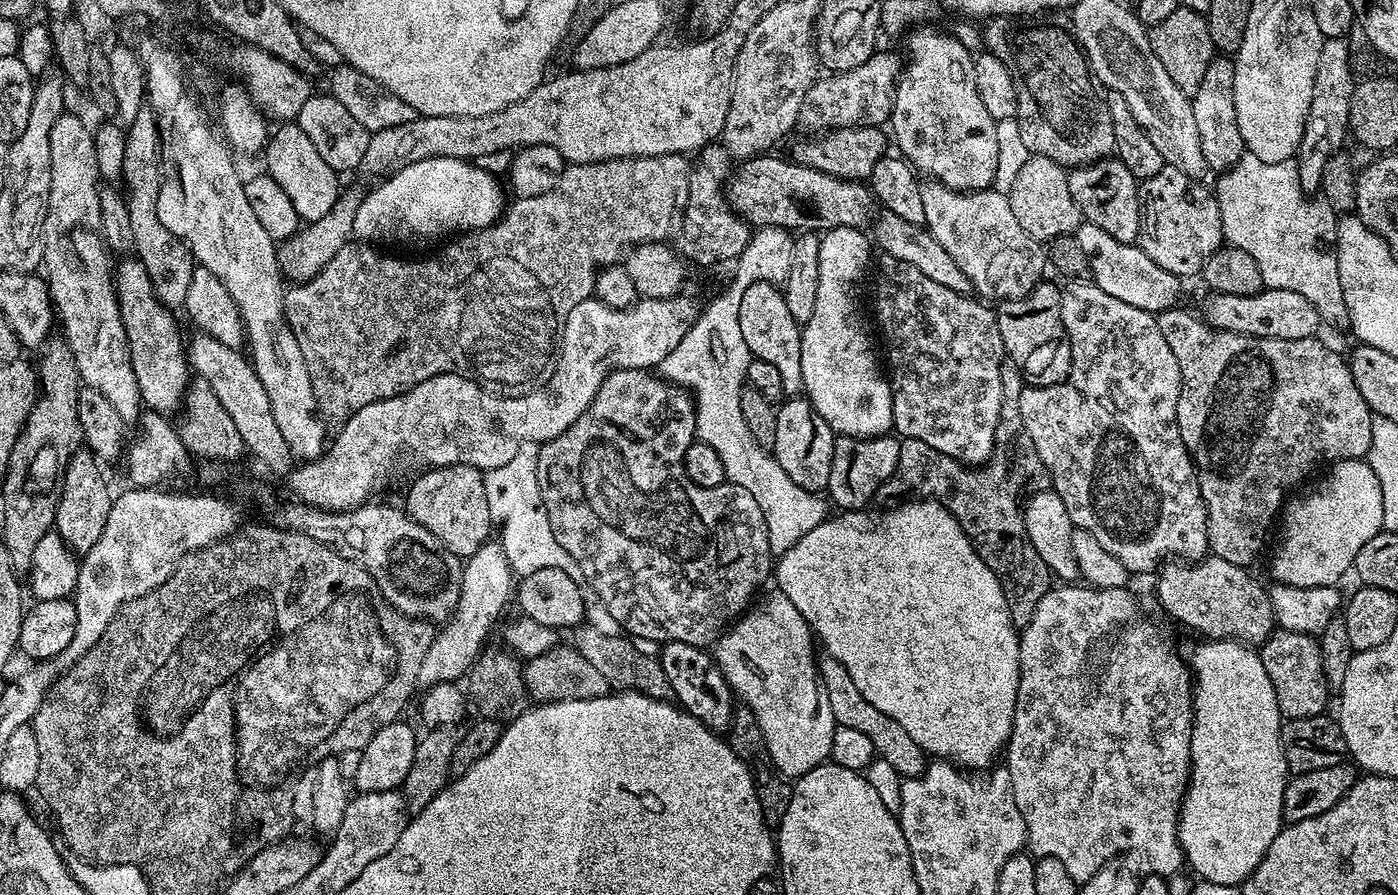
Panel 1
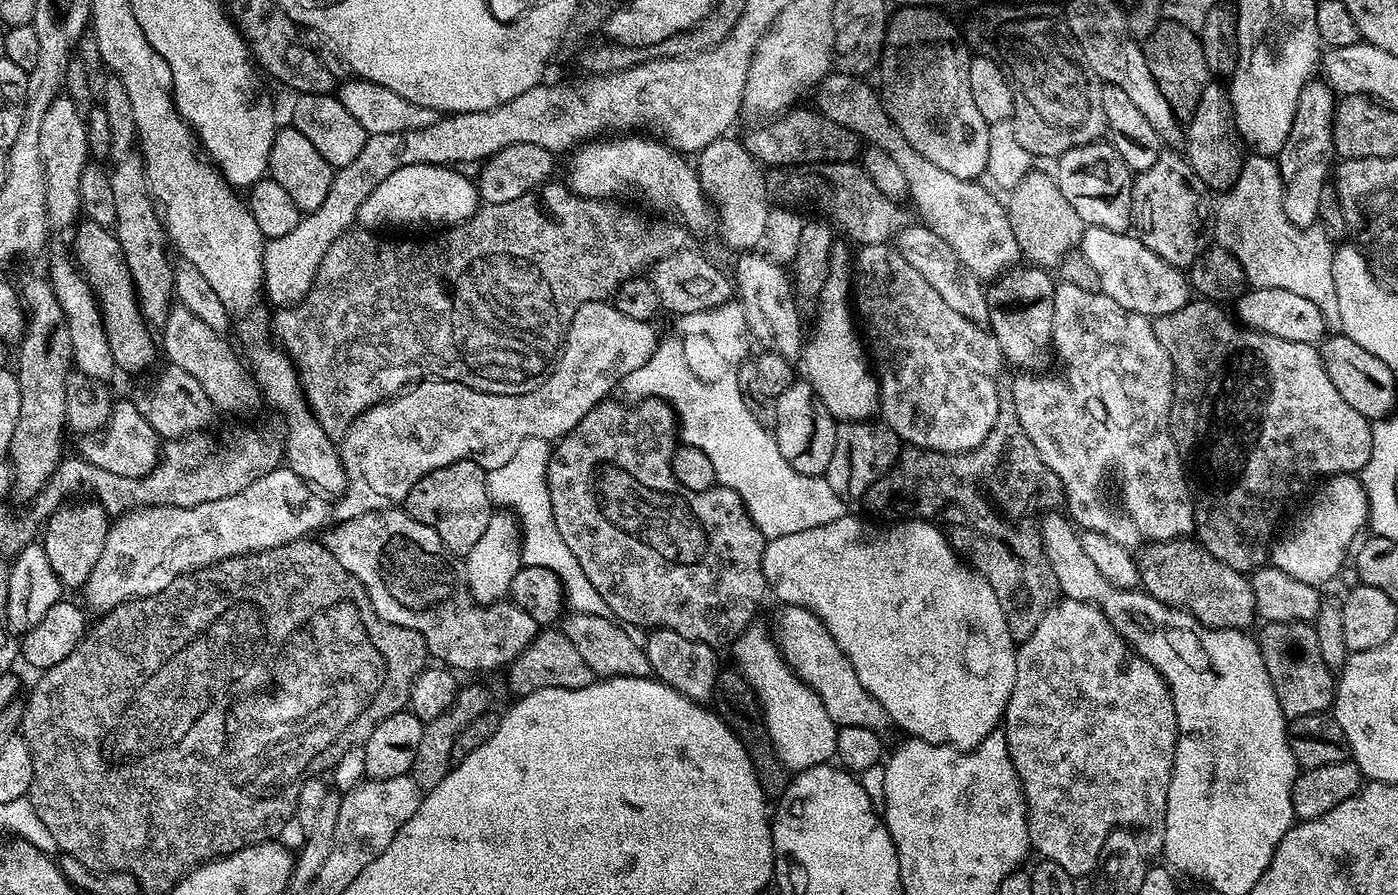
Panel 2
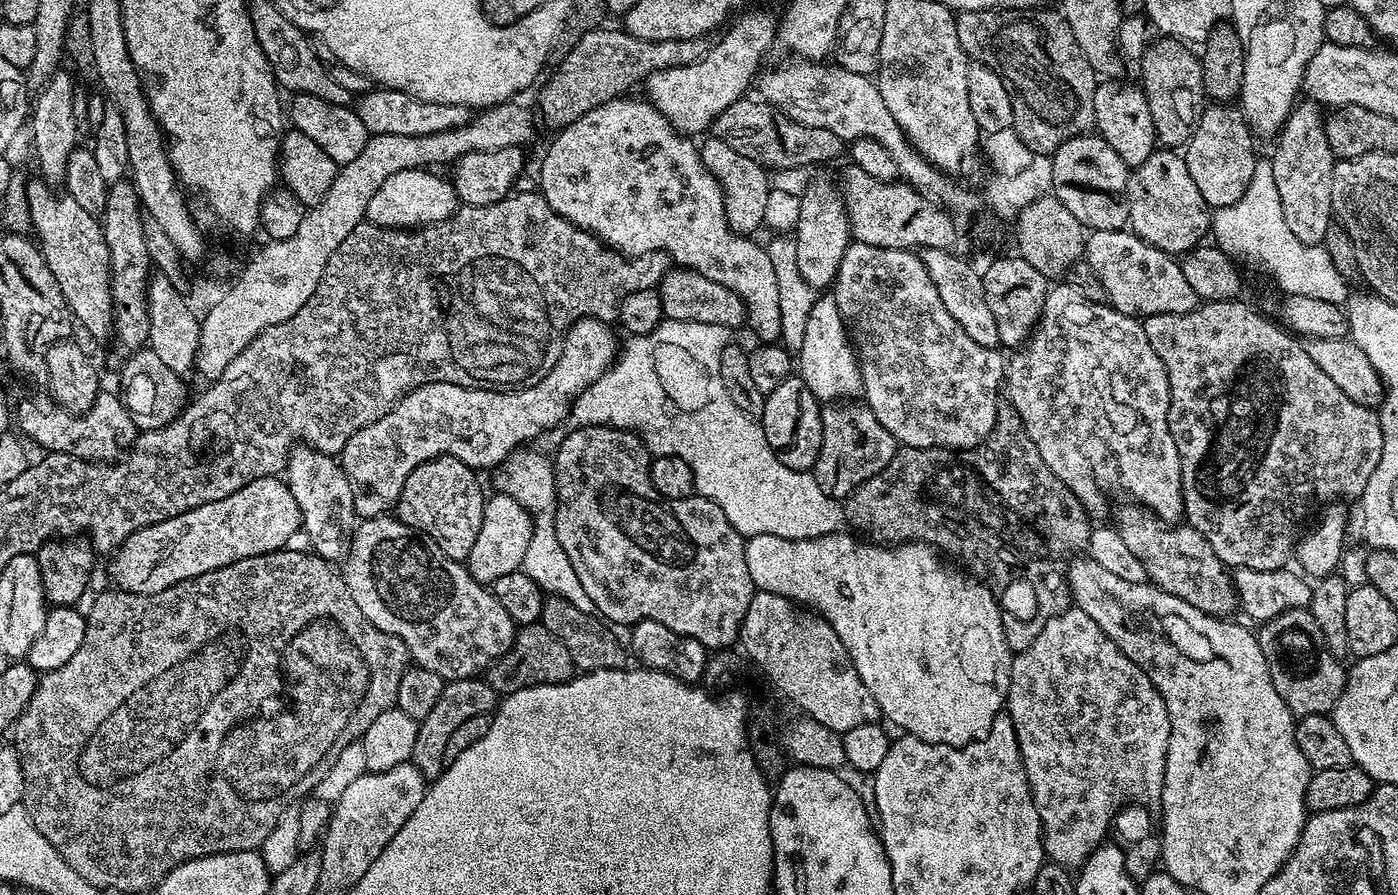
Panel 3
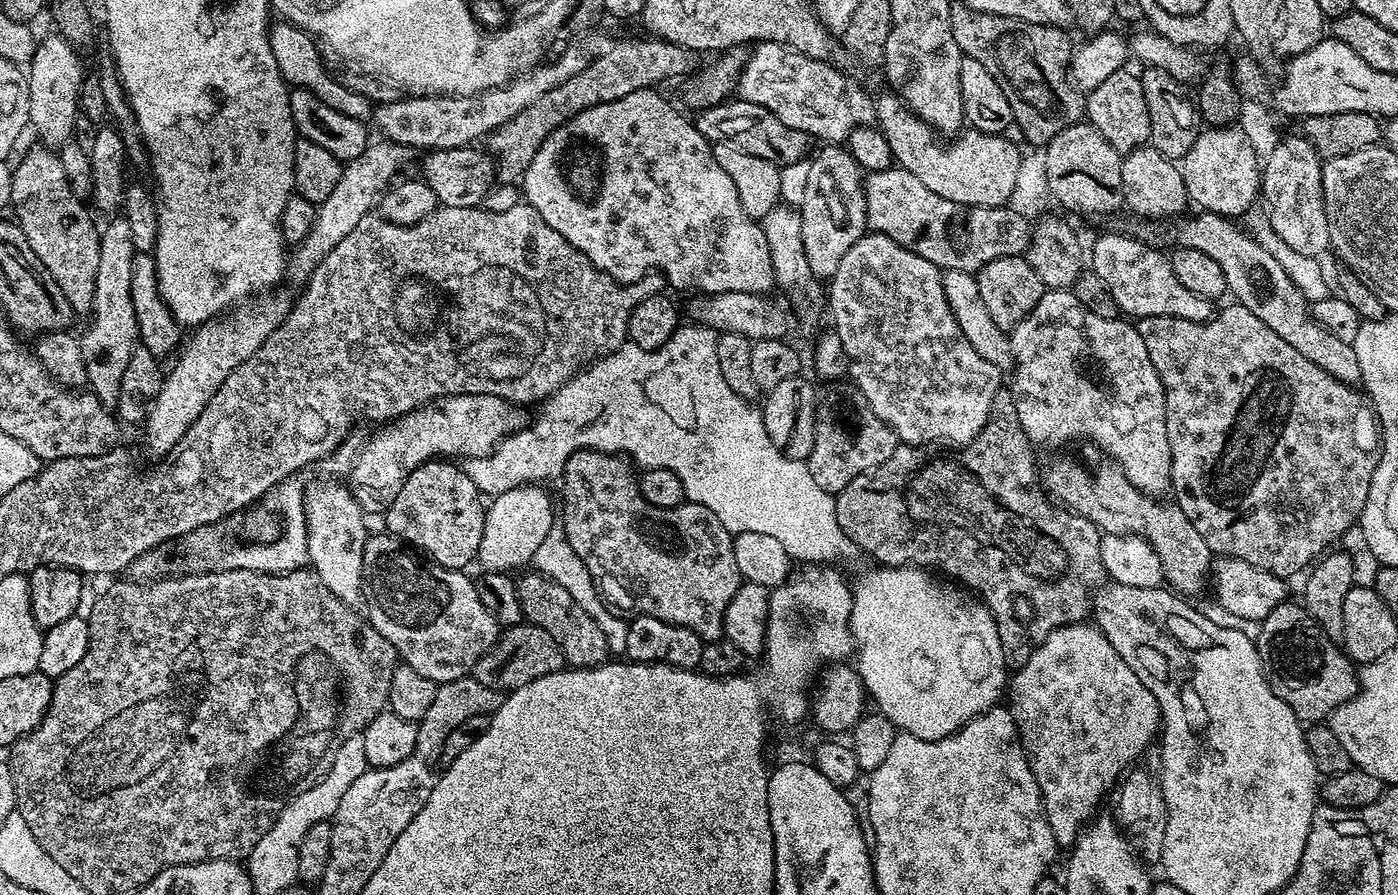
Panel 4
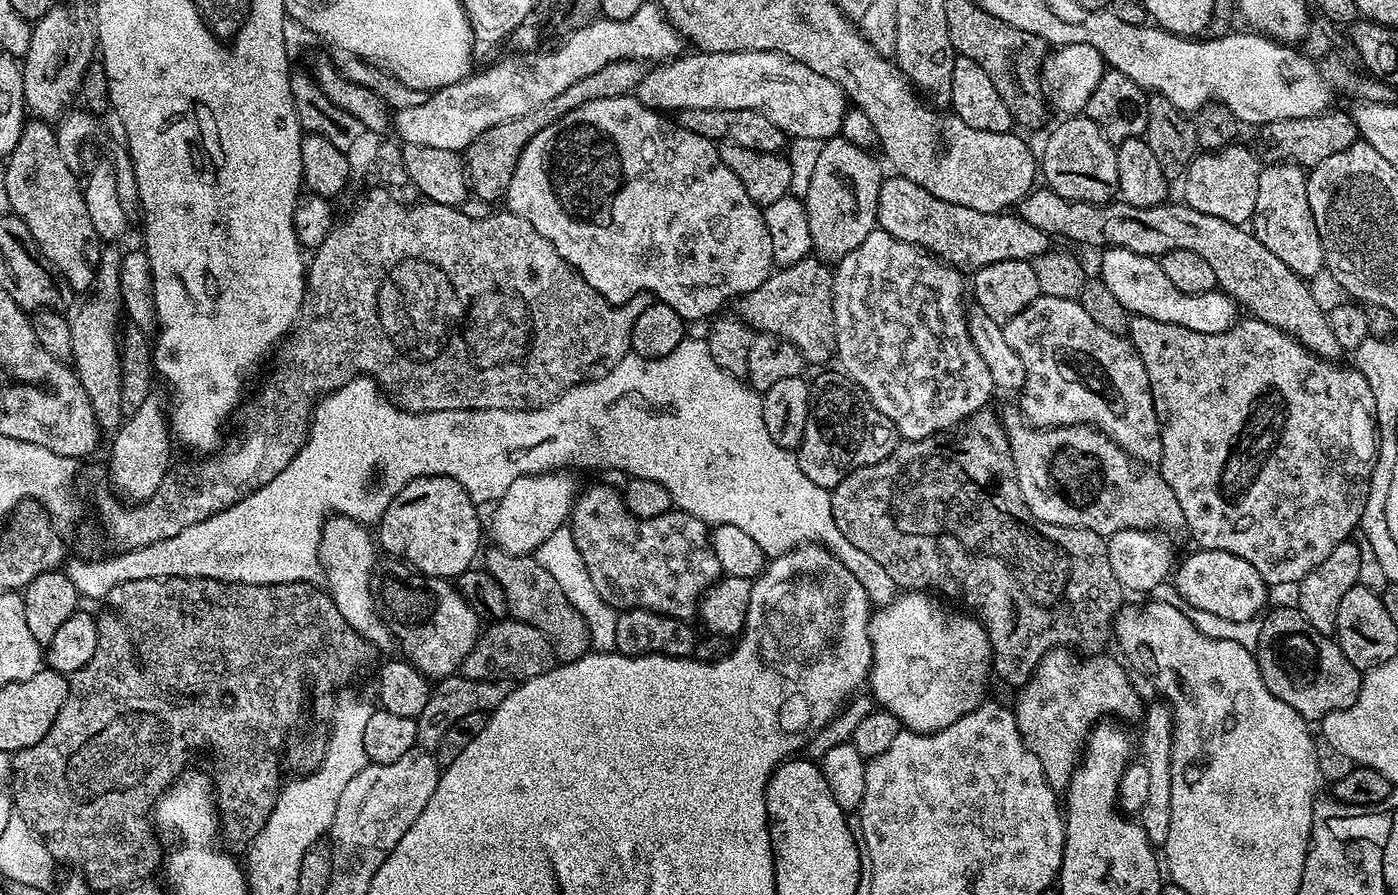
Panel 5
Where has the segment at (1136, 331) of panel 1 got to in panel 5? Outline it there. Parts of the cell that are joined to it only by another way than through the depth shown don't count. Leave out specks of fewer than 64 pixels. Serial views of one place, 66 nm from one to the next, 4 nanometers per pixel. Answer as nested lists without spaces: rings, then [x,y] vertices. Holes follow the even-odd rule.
[[[1040,295],[1034,303],[1026,306],[1026,310],[1022,310],[1022,314],[1014,314],[1014,318],[1010,318],[1008,323],[1004,325],[1004,333],[1006,334],[1006,342],[1010,342],[1010,346],[1014,346],[1018,358],[1022,358],[1022,366],[1026,366],[1026,382],[1018,396],[1020,399],[1018,407],[1024,413],[1024,419],[1029,424],[1037,428],[1061,428],[1071,424],[1090,424],[1106,433],[1120,449],[1127,452],[1133,460],[1141,465],[1159,465],[1162,454],[1162,438],[1160,437],[1160,420],[1156,416],[1156,397],[1150,390],[1150,378],[1146,378],[1146,366],[1142,364],[1142,358],[1137,354],[1136,347],[1131,340],[1119,332],[1111,332],[1098,326],[1098,322],[1094,322],[1094,318],[1090,318],[1090,314],[1086,314],[1086,310],[1082,310],[1079,299],[1067,300],[1066,298],[1044,295]]]

